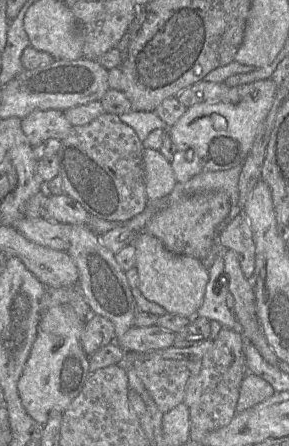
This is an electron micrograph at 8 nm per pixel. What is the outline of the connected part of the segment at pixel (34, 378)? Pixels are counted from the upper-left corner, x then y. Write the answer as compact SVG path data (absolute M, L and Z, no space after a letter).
M77 289L71 302L48 309L40 318L36 339L17 388L25 410L42 426L47 422L51 411L64 412L67 409L80 393L89 375L89 356L82 348L81 333L90 315L90 308Z

